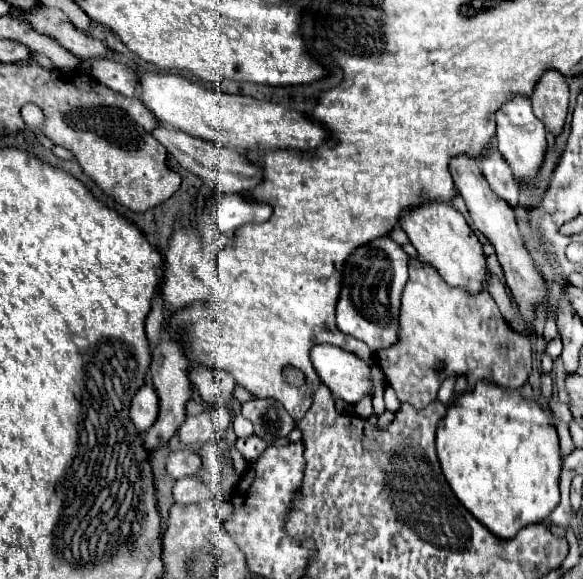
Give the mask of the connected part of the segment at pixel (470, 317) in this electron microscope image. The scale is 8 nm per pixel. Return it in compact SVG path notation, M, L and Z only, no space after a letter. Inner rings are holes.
M418 259L408 261L408 283L402 291L400 303L400 321L398 321L398 341L386 349L376 351L376 363L382 369L388 385L394 387L400 401L410 403L412 407L424 409L436 399L440 383L452 375L468 375L468 387L474 387L478 379L488 379L490 383L498 383L502 387L518 389L526 383L532 371L532 347L526 337L520 337L514 329L510 329L508 321L502 317L498 305L486 289L478 293L470 293L464 287L450 287L444 279L440 279L438 271L428 263Z

